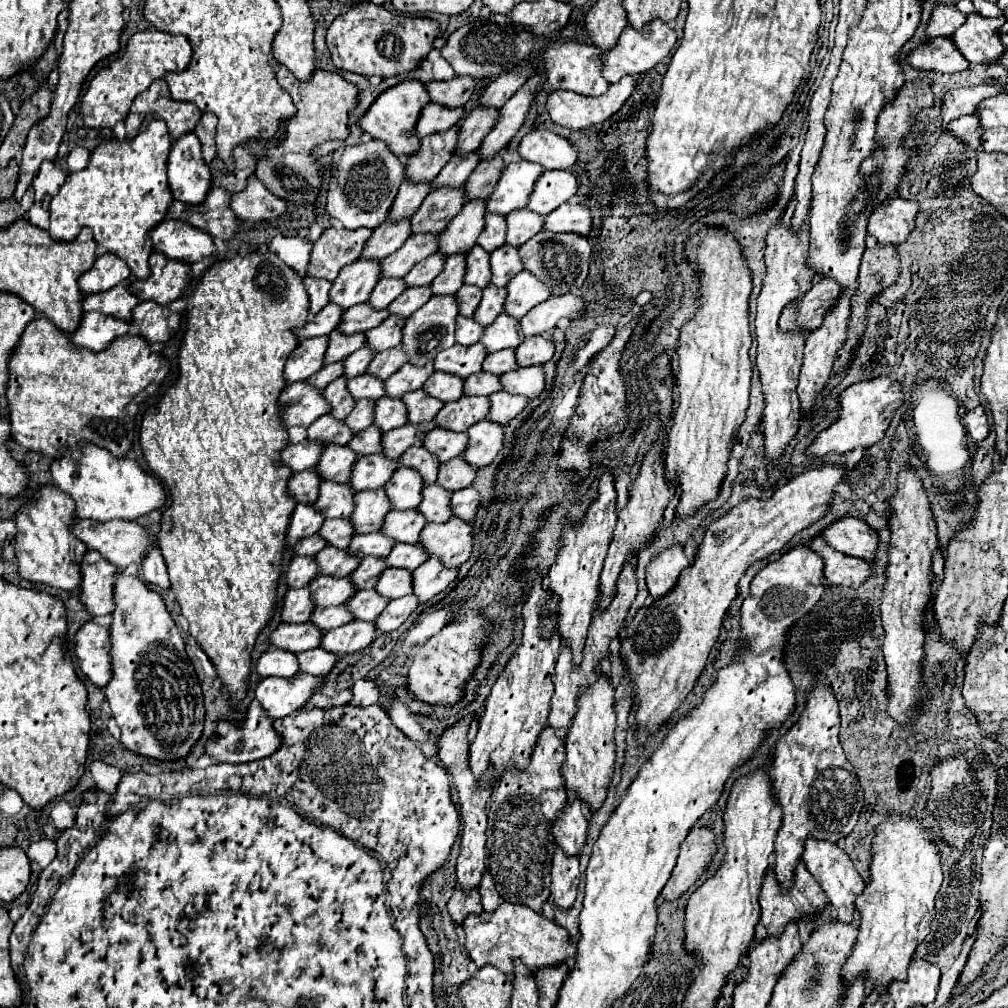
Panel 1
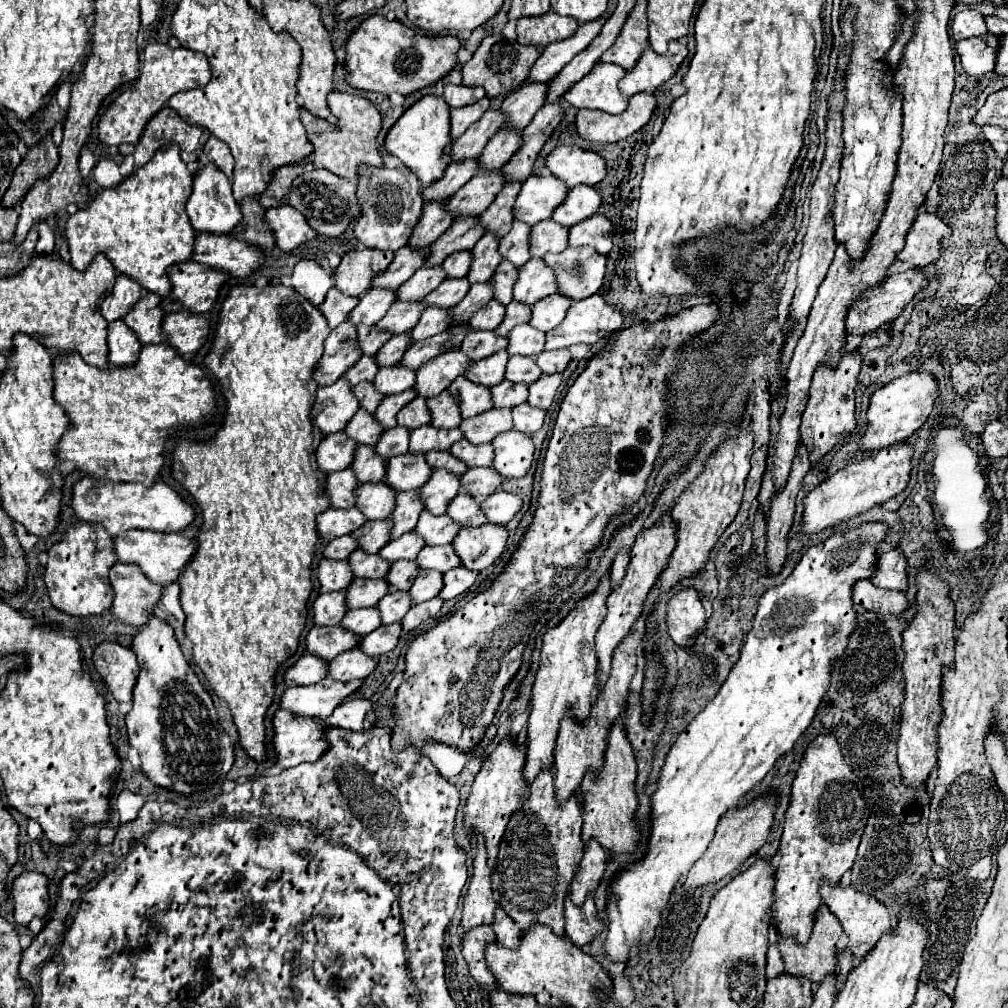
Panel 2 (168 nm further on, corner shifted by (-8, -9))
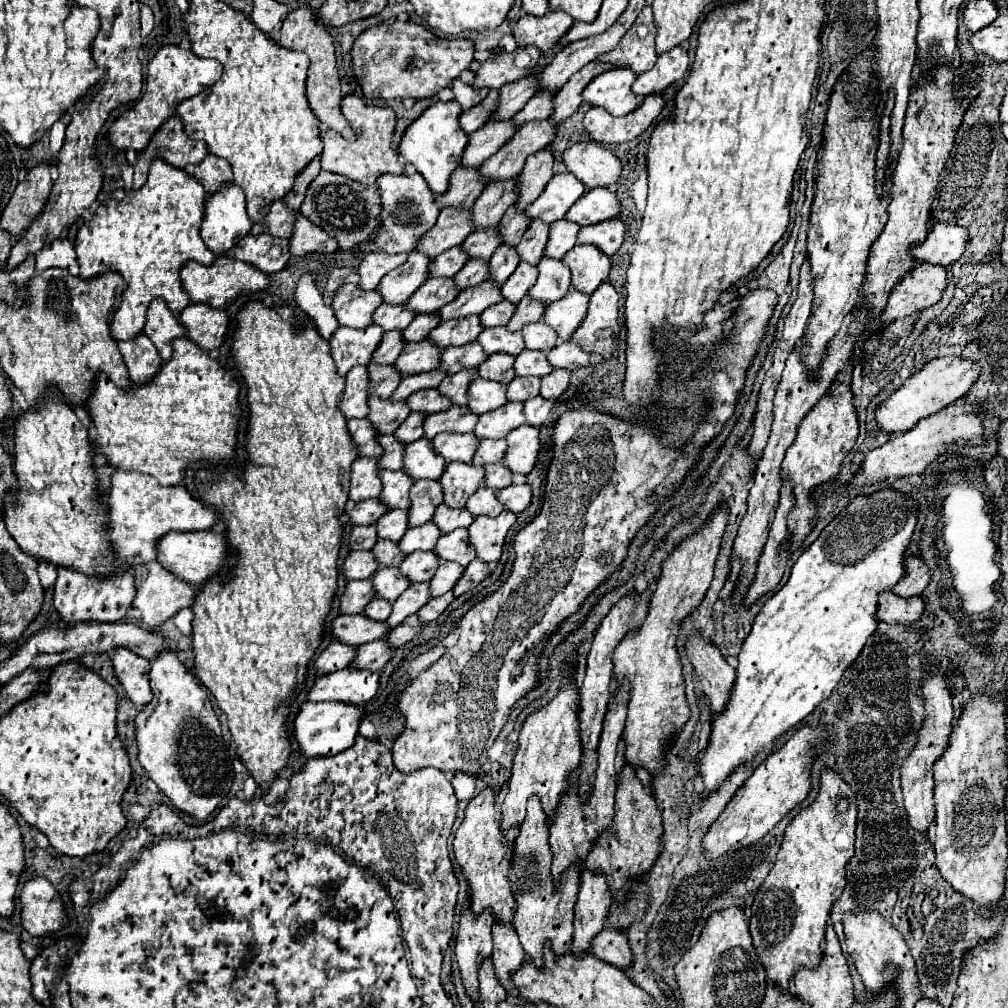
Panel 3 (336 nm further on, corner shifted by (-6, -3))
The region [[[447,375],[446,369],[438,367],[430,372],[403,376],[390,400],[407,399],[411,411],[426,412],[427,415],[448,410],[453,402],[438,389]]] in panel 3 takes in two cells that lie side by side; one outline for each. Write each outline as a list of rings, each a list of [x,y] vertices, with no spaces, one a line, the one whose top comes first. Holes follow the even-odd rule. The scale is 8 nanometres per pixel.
[[[438,367],[430,372],[403,376],[396,391],[390,396],[390,400],[405,400],[409,398],[413,392],[418,392],[423,389],[438,388],[447,375],[446,369]]]
[[[438,388],[413,392],[406,399],[411,411],[426,412],[427,415],[448,410],[453,405],[451,399],[443,396],[442,391]]]

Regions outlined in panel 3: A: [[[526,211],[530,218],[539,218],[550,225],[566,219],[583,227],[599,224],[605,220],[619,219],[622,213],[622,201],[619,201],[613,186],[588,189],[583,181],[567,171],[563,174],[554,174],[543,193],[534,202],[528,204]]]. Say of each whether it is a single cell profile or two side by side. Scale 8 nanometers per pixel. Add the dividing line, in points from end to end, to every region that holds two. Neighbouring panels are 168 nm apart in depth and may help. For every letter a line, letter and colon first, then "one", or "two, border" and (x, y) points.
A: two, border (587, 188), (585, 193), (566, 212), (566, 218)

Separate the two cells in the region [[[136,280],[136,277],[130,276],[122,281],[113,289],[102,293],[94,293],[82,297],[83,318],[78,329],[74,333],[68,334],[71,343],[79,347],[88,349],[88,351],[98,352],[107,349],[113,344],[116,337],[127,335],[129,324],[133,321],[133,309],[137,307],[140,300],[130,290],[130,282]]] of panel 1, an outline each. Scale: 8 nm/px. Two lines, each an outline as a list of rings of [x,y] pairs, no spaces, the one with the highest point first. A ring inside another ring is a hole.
[[[130,276],[113,289],[102,293],[94,293],[82,297],[82,308],[84,313],[99,312],[105,315],[118,317],[127,324],[133,321],[133,309],[137,307],[140,300],[130,290],[130,282],[136,277]]]
[[[84,313],[81,324],[74,333],[68,334],[71,343],[88,351],[98,352],[113,344],[116,337],[127,335],[129,324],[126,321],[105,315],[105,313]]]

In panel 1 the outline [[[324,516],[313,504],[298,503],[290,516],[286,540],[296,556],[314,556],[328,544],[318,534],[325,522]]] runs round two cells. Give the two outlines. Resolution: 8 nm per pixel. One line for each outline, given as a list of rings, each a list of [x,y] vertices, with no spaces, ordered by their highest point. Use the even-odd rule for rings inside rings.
[[[298,503],[290,516],[288,530],[286,530],[288,547],[293,548],[301,538],[318,534],[325,518],[313,504]]]
[[[316,534],[301,538],[301,541],[296,543],[293,550],[296,556],[314,556],[327,545],[325,540],[321,538],[321,535]]]

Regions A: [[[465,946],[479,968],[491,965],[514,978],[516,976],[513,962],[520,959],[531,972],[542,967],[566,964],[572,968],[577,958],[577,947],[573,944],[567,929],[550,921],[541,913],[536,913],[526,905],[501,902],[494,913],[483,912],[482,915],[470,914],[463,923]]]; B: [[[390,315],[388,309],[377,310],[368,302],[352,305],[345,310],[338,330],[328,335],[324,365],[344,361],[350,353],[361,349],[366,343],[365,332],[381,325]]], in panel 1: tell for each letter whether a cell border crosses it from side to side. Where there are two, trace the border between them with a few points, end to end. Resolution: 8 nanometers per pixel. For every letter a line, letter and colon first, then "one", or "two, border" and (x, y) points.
A: one
B: two, border (337, 331), (345, 333), (364, 332)

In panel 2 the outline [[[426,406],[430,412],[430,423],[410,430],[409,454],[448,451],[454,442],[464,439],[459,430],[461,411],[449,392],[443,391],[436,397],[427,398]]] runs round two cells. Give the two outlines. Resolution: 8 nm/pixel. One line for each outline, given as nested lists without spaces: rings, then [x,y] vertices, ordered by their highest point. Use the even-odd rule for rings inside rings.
[[[443,391],[436,397],[426,399],[426,406],[430,412],[430,424],[436,428],[448,430],[459,427],[462,415],[456,400]]]
[[[429,423],[426,426],[410,430],[408,453],[424,455],[430,450],[448,451],[454,442],[462,439],[464,436],[459,427],[444,430]]]

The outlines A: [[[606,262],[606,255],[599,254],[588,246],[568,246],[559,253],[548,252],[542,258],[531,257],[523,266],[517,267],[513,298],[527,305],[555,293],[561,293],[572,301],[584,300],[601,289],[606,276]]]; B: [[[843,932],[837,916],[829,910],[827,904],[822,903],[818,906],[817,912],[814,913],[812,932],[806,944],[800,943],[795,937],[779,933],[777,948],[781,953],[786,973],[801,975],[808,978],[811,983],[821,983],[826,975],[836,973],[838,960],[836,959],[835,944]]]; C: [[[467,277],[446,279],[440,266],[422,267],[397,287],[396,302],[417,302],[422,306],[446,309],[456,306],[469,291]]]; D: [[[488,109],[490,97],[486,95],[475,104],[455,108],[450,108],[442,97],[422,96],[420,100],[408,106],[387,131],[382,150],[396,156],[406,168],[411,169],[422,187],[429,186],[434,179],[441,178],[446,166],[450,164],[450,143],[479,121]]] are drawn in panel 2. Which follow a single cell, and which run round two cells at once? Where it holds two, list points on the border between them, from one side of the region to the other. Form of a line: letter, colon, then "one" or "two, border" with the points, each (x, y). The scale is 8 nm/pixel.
A: two, border (542, 258), (544, 263), (553, 272), (558, 292)
B: one
C: two, border (446, 279), (432, 290), (419, 300)
D: two, border (450, 108), (448, 135), (453, 139)

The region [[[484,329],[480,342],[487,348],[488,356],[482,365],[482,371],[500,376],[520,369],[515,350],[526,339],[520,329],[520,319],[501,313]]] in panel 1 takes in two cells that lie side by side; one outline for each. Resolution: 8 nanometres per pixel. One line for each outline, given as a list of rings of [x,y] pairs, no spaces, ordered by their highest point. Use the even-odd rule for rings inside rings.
[[[501,313],[484,329],[480,342],[485,345],[488,353],[509,348],[517,350],[518,345],[526,339],[520,329],[520,319],[510,317],[507,313]]]
[[[509,348],[501,349],[501,351],[496,351],[495,353],[488,353],[482,365],[482,371],[500,376],[504,373],[509,373],[509,371],[520,369],[516,361],[515,350]]]

